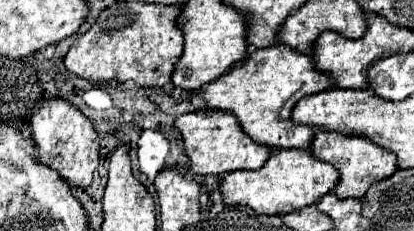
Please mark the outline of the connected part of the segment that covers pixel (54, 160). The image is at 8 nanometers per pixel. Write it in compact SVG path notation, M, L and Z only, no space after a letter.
M49 99L31 119L33 141L39 151L39 161L55 169L73 187L89 187L93 173L99 165L99 137L93 123L69 101Z

